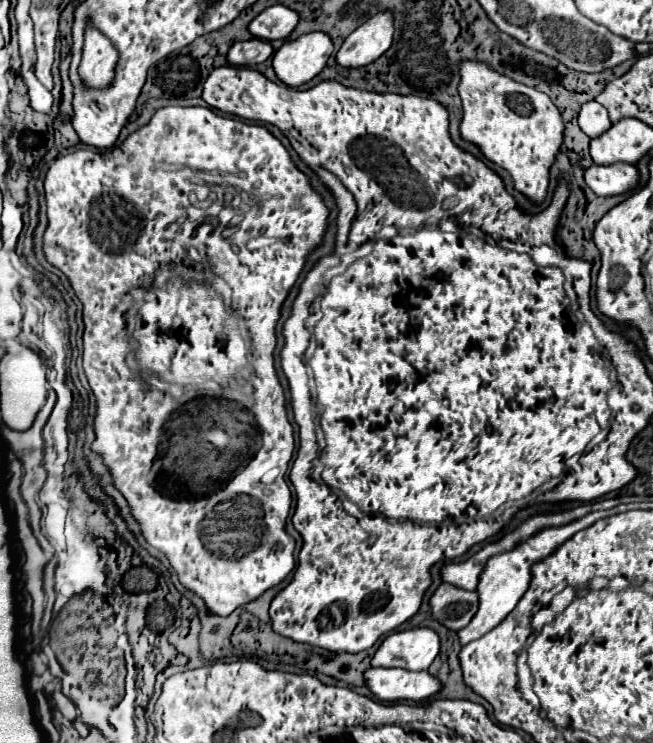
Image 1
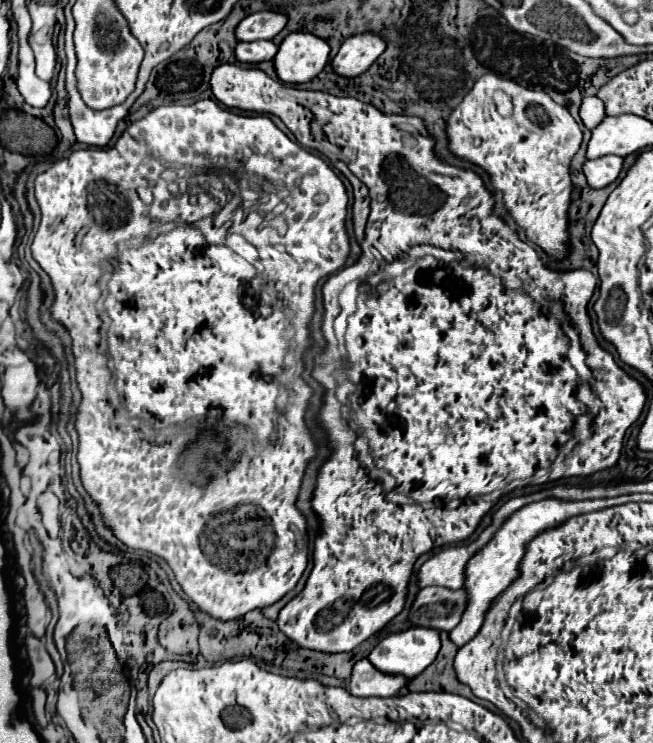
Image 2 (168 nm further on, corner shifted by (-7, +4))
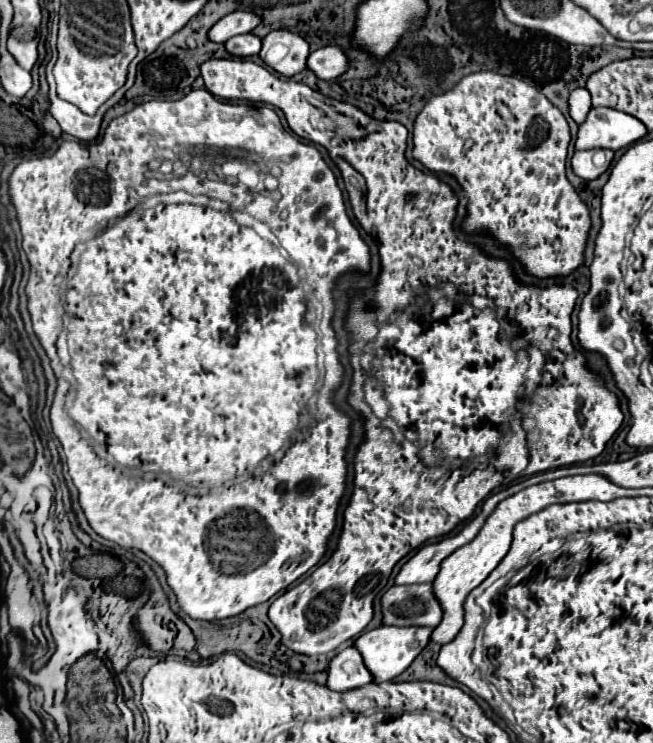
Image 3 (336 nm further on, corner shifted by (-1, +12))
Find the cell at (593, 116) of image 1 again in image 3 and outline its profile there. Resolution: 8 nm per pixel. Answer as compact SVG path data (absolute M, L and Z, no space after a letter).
M576 88L570 92L570 116L574 118L574 122L582 124L592 108L592 102L590 102L590 92L586 88Z

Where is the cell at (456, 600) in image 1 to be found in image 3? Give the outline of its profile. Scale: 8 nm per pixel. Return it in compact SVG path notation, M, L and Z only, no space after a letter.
M432 584L392 586L382 596L382 616L386 626L438 626L442 606Z

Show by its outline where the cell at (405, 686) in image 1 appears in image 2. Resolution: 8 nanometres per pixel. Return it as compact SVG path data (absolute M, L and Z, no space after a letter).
M362 658L362 660L358 660L354 664L346 690L352 696L380 696L380 698L388 698L390 694L398 694L400 688L406 682L408 680L402 678L402 676L382 674L366 658Z

